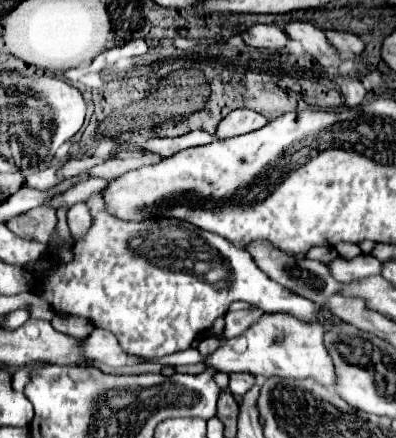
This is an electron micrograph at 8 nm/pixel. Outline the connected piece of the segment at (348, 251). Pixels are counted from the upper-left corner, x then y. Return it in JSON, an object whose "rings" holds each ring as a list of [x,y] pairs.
{"rings":[[[340,242],[335,248],[339,252],[339,255],[347,260],[351,260],[362,254],[361,249],[356,244]]]}

